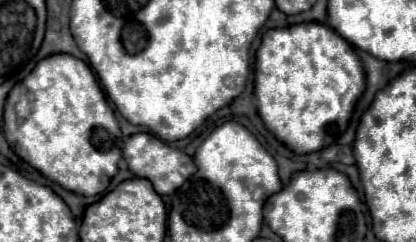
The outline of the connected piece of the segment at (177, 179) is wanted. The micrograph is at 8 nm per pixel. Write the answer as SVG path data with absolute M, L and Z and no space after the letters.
M136 133L136 135L128 137L128 141L122 147L122 153L124 153L124 159L128 163L128 169L136 177L148 179L154 185L154 191L158 191L158 195L174 193L196 171L194 161L184 151L162 143L158 137L154 137L150 133Z

